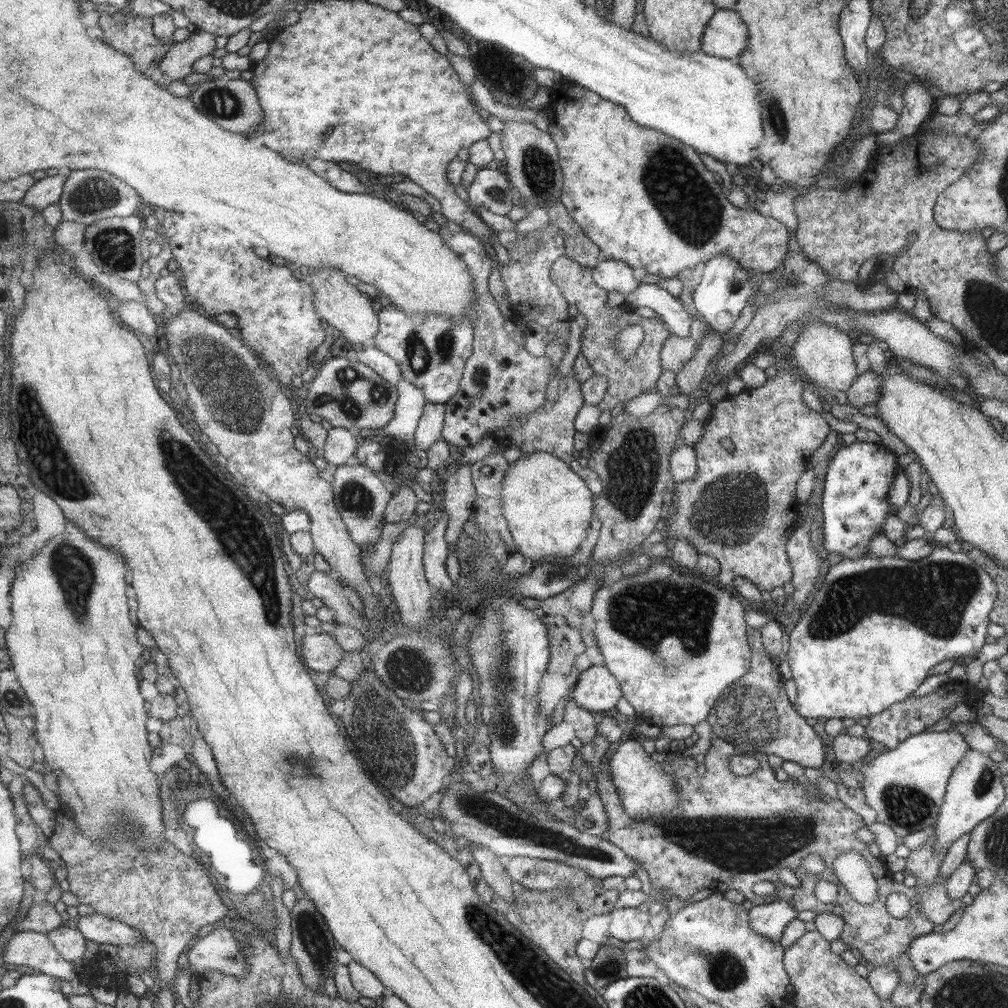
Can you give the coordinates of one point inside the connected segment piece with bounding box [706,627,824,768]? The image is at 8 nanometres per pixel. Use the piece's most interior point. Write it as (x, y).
(753, 714)

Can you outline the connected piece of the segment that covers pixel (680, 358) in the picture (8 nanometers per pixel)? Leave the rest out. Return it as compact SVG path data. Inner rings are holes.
M691 311L691 327L689 335L685 338L678 338L670 335L664 342L660 353L660 366L662 370L677 373L687 361L691 360L693 353L697 351L699 341L703 339L705 331L704 322L700 322L699 316Z

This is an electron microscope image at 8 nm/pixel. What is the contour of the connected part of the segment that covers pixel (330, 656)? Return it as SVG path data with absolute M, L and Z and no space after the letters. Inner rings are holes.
M310 631L302 639L301 656L309 668L320 675L332 675L346 656L346 650L334 635Z

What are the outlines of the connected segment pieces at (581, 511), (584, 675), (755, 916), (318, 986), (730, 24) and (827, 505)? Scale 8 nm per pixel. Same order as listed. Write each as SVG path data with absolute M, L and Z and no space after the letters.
M547 452L531 453L519 458L508 466L506 476L502 480L502 506L504 517L507 518L512 543L516 552L528 561L541 562L549 556L573 556L573 550L583 542L583 534L589 528L589 518L594 504L591 504L591 491L587 490L586 482L579 478L561 459Z
M591 665L588 669L574 676L569 698L579 708L589 712L603 712L615 706L621 691L619 684L613 680L605 666Z
M774 900L769 904L752 906L747 913L749 927L757 935L777 944L785 926L797 912L786 900Z
M311 899L301 900L293 908L293 940L290 954L294 956L305 986L309 990L325 992L327 978L334 978L336 968L340 964L337 960L339 954L336 950L337 942L325 917L316 909L315 903Z
M718 9L702 34L701 52L715 58L740 56L748 46L748 28L732 10Z
M856 440L853 444L843 446L836 452L826 470L821 495L823 548L827 553L832 552L851 560L868 556L868 542L875 534L882 533L881 526L889 516L888 492L896 472L895 456L881 444Z

